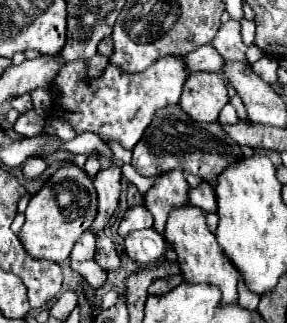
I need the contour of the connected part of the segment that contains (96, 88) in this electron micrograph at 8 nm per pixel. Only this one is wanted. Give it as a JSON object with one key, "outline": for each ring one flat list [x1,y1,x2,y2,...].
{"outline":[[161,58,155,66,143,70,143,74,127,74,119,66,109,64,97,78,87,76,89,60,67,62,53,80,57,94,53,98,51,114,63,122,67,120,77,134,95,132,105,144,119,142,123,148,133,150,155,110,179,102,187,78,181,62,181,58]]}

